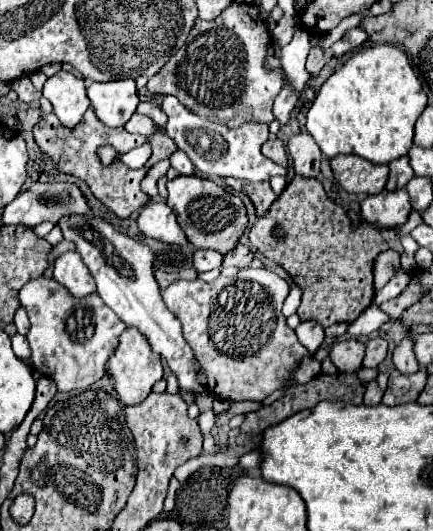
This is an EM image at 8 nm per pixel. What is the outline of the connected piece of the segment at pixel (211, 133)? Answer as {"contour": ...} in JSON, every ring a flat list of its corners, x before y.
{"contour":[[167,95,163,99,161,109,169,117,165,131,167,135,177,143,181,151,189,155,193,161,195,169,201,171,203,175,213,175,213,177,239,177,239,179,249,179,249,181,269,181,271,175,287,175,285,167,279,167,271,159,267,159,261,153,261,145,269,137,269,127,267,125,243,125,239,129,229,129,219,123,205,121,197,115,193,115,187,107,179,103,177,97]]}

